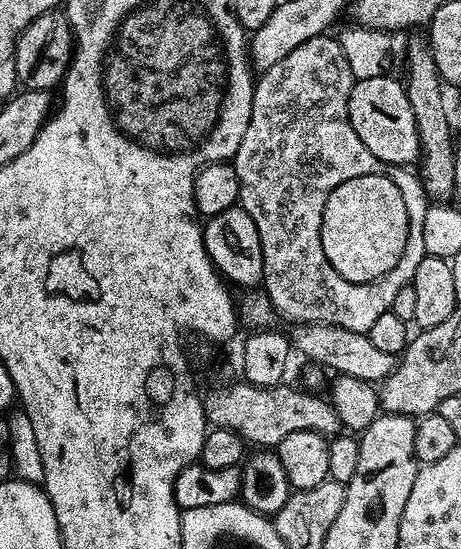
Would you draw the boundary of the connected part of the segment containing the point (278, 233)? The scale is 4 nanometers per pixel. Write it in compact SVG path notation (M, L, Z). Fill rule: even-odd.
M330 34L318 35L297 45L289 57L281 57L273 69L258 76L253 93L253 113L249 113L249 129L245 129L241 149L237 149L233 160L239 182L238 206L253 217L253 225L257 225L257 233L261 237L262 290L266 291L269 301L275 306L276 316L280 320L288 319L291 325L324 323L366 333L381 313L391 310L397 293L410 284L425 254L420 248L423 244L421 224L425 222L429 200L418 174L407 167L391 167L389 171L397 189L401 189L410 223L407 250L401 253L401 261L397 261L389 273L373 283L350 283L337 273L337 269L333 269L333 265L329 265L325 249L321 249L321 217L329 193L353 177L382 175L385 171L382 161L373 157L373 153L365 149L365 141L353 133L353 125L349 121L349 93L355 81L338 38Z

